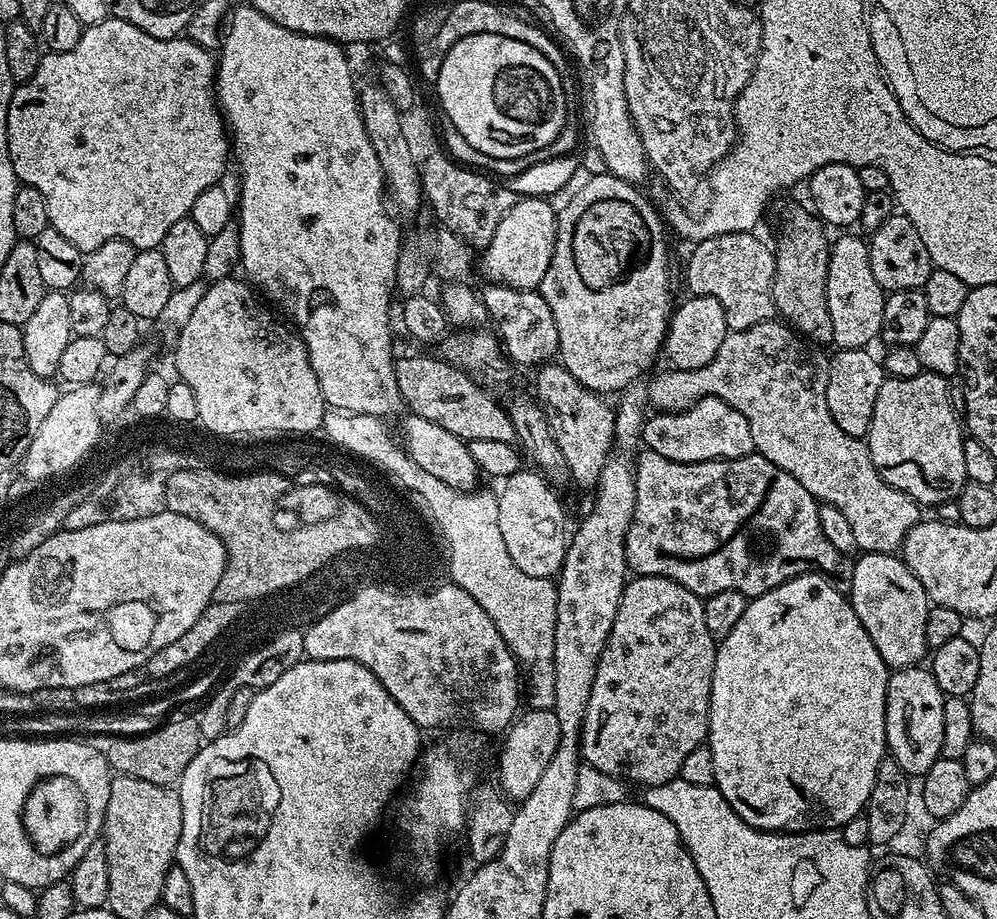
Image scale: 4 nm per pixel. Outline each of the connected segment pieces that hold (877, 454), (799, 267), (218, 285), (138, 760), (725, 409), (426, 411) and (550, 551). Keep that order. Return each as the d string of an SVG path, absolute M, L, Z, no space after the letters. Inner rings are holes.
M923 370L914 378L885 379L868 427L866 443L880 477L921 506L955 500L969 483L962 455L966 436L948 397L948 379Z
M798 210L790 213L775 245L775 274L772 279L772 297L777 313L807 341L821 346L832 344L833 327L826 305L826 278L831 252L825 227L810 212Z
M236 279L211 281L174 341L179 380L194 390L204 424L215 432L257 428L288 428L297 434L317 431L323 425L326 405L310 366L308 347L287 323L279 324L264 309L265 301L251 284Z
M169 715L159 726L140 735L97 735L94 747L106 758L113 773L142 778L142 782L179 785L182 774L194 762L202 747L200 721L195 715Z
M717 396L702 398L681 412L657 411L652 415L644 421L643 447L654 454L662 454L662 458L670 458L670 462L693 464L707 460L737 460L753 455L750 426L746 426L746 418Z
M439 355L404 356L395 361L396 381L403 407L413 416L438 422L442 430L450 430L459 440L471 442L506 442L516 444L514 422L510 422L507 407L491 396L489 389L476 383L461 368L447 364Z
M521 470L513 475L505 477L503 488L498 492L498 528L502 536L502 542L506 545L507 553L511 561L518 566L518 570L532 578L553 579L565 560L565 550L568 541L568 529L566 530L566 518L564 508L554 492L553 485L537 471Z

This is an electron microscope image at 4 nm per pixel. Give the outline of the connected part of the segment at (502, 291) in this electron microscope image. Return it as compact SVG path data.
M485 283L482 299L488 311L488 320L511 363L547 364L559 353L558 326L554 323L554 310L546 306L546 298L539 291L511 288L505 284Z

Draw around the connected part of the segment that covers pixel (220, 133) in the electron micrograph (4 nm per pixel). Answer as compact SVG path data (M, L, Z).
M109 18L89 24L78 38L78 46L65 52L45 51L38 62L38 70L12 89L12 97L8 103L8 153L10 162L14 162L14 174L21 185L38 190L42 198L46 198L46 214L51 228L63 234L78 250L85 254L98 250L111 240L125 240L137 250L142 248L159 248L162 238L166 238L166 230L174 226L174 222L185 219L191 213L198 194L210 186L221 183L225 178L224 171L230 164L230 133L225 125L223 115L216 102L216 66L218 60L209 49L198 46L187 38L167 40L154 38L129 20Z

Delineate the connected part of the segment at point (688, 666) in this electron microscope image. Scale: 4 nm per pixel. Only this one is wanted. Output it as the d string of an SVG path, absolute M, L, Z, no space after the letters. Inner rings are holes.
M665 576L629 579L594 674L594 690L590 690L590 702L580 731L583 763L632 786L665 784L677 779L690 750L708 738L710 686L717 647L717 640L710 630L706 630L704 600L701 597Z

